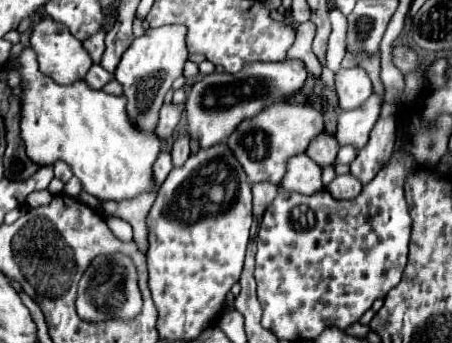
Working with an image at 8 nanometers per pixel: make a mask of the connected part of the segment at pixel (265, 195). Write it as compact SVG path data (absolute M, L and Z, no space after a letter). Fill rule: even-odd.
M272 182L252 184L252 216L254 216L254 222L252 222L252 240L256 236L256 230L258 230L258 224L260 224L260 218L262 218L264 210L276 198L276 194L278 194L278 188L272 186Z

